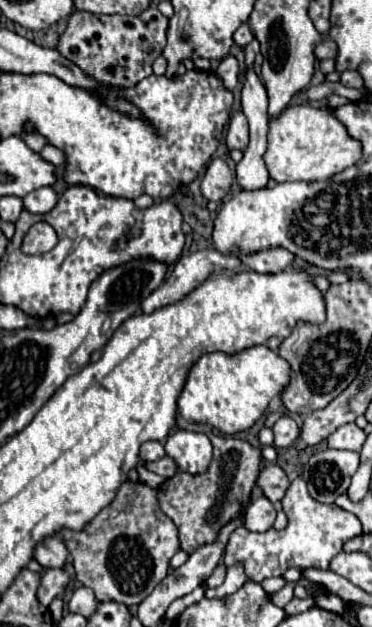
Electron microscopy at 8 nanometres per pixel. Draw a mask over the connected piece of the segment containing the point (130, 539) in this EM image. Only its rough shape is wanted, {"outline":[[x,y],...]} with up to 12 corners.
{"outline":[[125,482],[61,530],[99,602],[137,606],[167,576],[177,526]]}

